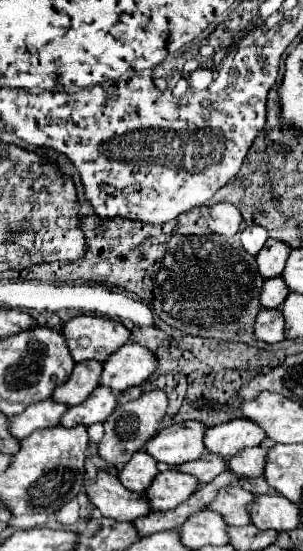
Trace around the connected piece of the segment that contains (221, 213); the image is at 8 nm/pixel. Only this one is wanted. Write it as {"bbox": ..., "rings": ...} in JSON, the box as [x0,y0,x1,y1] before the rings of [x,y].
{"bbox":[208,201,242,237],"rings":[[[220,201],[220,203],[216,203],[212,207],[208,227],[214,233],[232,237],[232,235],[236,235],[240,231],[240,223],[242,223],[242,215],[240,215],[240,209],[234,203]]]}

